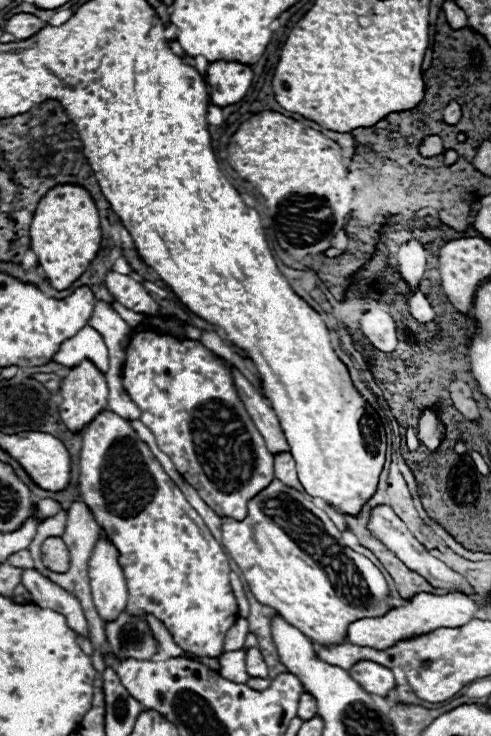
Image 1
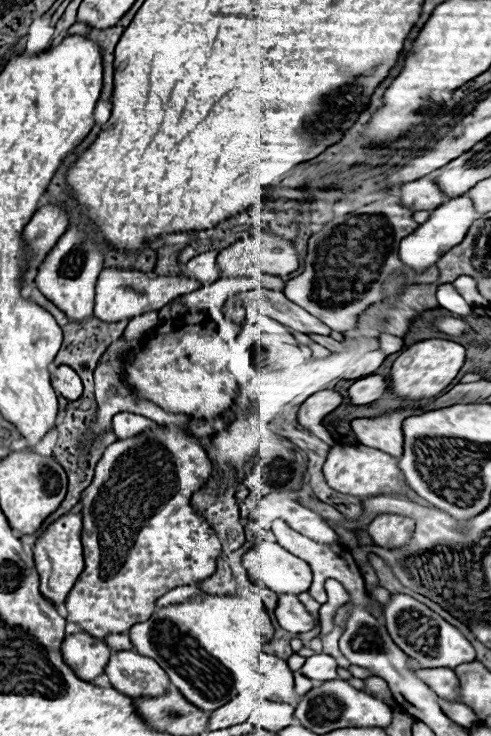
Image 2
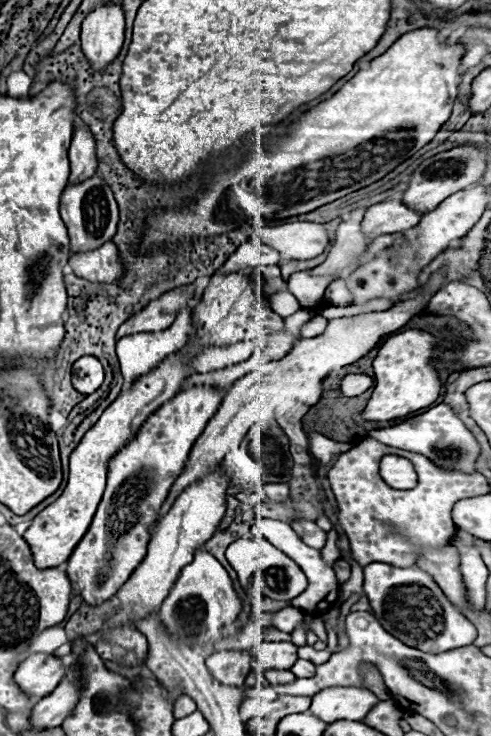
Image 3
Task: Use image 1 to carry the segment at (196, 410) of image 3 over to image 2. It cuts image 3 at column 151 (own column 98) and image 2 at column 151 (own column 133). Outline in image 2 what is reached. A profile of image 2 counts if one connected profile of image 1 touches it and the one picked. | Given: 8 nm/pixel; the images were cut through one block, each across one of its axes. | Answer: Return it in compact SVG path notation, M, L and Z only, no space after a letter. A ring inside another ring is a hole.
M156 426L152 430L146 430L144 434L138 434L138 436L132 436L132 438L126 438L126 440L116 440L114 444L110 444L100 462L96 464L96 474L94 474L94 480L92 484L88 486L88 490L82 492L82 518L84 518L84 528L82 528L82 544L84 544L84 558L86 558L86 568L82 570L82 574L78 576L74 588L68 592L68 598L66 598L66 610L68 610L68 620L80 624L84 628L84 632L88 632L90 636L94 638L104 638L106 634L116 634L116 632L124 632L124 630L130 630L134 624L138 622L144 622L152 616L154 608L156 608L156 600L176 588L176 586L184 586L184 584L192 584L196 582L198 578L206 578L208 574L212 574L212 570L216 570L216 558L222 556L222 550L220 550L220 540L216 536L216 532L210 528L210 524L206 524L206 520L190 506L190 496L200 490L208 478L210 478L210 472L212 472L212 462L206 454L206 448L202 446L200 438L196 438L194 434L190 434L186 428L182 426Z

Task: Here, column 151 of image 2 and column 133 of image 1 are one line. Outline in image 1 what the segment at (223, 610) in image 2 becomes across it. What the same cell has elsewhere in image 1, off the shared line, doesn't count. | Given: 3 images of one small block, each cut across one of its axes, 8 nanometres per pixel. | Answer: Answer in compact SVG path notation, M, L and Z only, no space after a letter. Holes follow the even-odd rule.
M126 612L114 622L106 622L106 634L110 648L118 658L150 660L158 652L158 644L148 624L140 618L128 616Z

